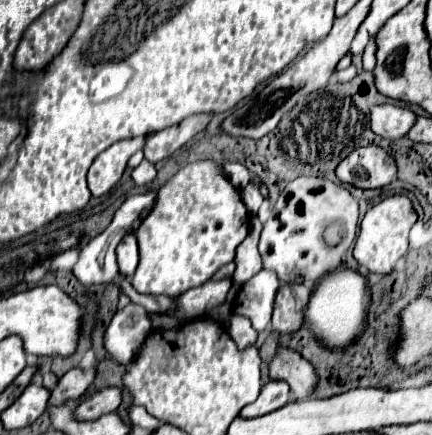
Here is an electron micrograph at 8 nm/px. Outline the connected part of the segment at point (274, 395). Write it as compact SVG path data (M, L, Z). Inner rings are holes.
M270 381L262 387L260 391L260 397L242 409L240 417L244 419L254 419L254 417L260 417L260 415L266 415L270 411L276 411L280 407L284 407L288 403L288 385L284 381Z

